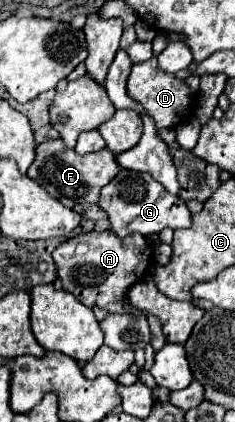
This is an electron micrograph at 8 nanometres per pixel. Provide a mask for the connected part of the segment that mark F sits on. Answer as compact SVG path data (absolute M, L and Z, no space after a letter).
M61 139L45 141L35 149L35 161L27 171L35 183L39 183L51 197L59 199L65 207L75 207L81 203L97 203L99 191L105 183L109 183L119 171L115 155L109 149L101 149L95 153L79 155L73 149L67 149Z

